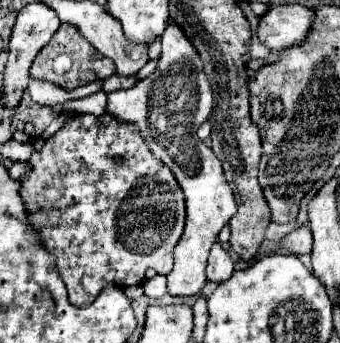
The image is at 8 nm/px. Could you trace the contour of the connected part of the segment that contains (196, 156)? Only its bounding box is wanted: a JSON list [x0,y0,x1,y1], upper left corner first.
[108,20,236,296]

